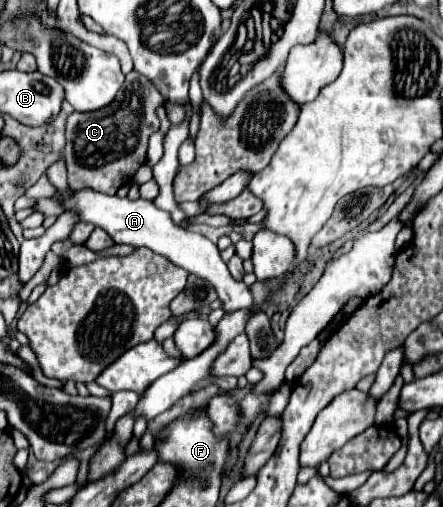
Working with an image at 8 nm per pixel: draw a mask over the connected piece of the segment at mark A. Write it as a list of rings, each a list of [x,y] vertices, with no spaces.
[[[91,188],[73,190],[69,196],[55,190],[53,200],[65,208],[65,212],[77,214],[81,222],[89,222],[93,226],[103,228],[117,244],[129,244],[129,246],[147,246],[155,250],[157,254],[167,256],[177,266],[185,268],[187,272],[211,282],[219,294],[219,300],[223,302],[223,310],[237,310],[237,308],[251,308],[251,294],[243,282],[237,282],[231,278],[227,264],[221,260],[219,248],[207,240],[201,234],[193,234],[185,228],[179,228],[173,224],[171,214],[157,210],[153,202],[149,200],[129,200],[119,196],[109,196],[95,192]]]

